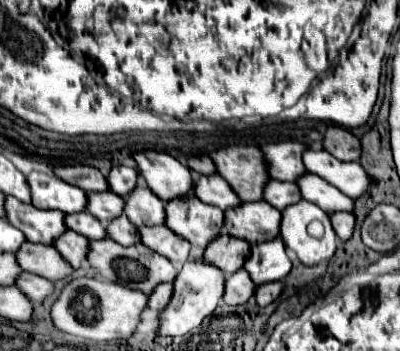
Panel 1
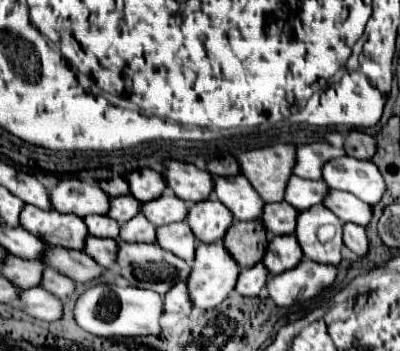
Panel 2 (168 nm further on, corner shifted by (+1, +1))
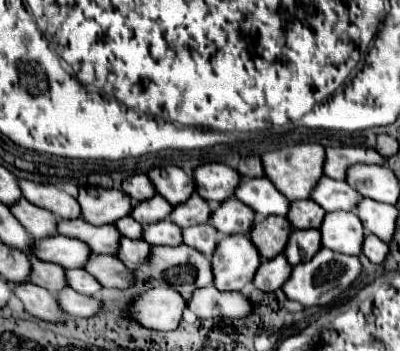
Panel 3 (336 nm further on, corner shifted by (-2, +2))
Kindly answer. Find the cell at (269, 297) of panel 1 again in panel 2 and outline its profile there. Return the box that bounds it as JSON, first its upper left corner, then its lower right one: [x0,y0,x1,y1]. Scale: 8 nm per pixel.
[266,260,336,306]

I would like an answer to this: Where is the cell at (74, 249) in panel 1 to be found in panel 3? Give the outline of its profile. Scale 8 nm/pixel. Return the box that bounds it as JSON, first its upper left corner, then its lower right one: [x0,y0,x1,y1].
[119,237,151,269]

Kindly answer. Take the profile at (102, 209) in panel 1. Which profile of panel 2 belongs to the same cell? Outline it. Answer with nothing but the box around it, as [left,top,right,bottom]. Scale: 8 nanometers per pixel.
[108,194,140,224]

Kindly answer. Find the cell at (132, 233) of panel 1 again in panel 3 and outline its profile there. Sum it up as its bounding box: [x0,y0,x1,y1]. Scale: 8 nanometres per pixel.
[143,219,183,245]

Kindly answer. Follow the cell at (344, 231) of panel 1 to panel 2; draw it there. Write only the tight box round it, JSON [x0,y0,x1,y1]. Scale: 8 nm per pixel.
[344,222,368,256]

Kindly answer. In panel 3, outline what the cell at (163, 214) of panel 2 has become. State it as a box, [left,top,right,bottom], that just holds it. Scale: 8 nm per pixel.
[171,193,211,227]

